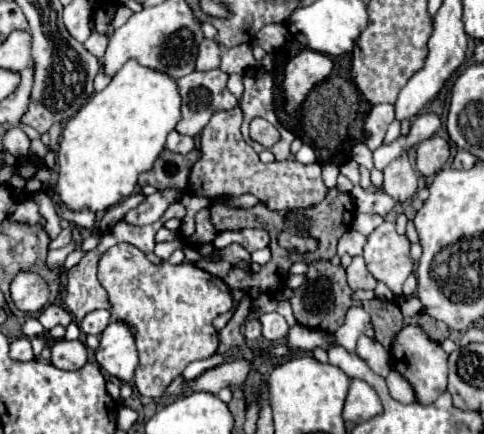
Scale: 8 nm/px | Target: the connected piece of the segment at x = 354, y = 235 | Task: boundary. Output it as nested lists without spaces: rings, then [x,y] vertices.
[[[349,229],[346,236],[342,236],[338,241],[338,256],[348,254],[352,257],[362,255],[366,236],[354,229]]]

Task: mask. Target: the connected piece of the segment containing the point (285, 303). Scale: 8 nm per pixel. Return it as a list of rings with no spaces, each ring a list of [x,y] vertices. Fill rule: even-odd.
[[[280,300],[278,302],[276,312],[284,316],[290,327],[297,325],[291,304],[288,300]]]

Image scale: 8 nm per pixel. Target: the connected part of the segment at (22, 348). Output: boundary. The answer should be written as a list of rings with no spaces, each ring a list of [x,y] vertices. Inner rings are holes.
[[[16,338],[16,340],[12,340],[12,344],[10,344],[10,358],[18,360],[18,362],[30,362],[30,360],[34,360],[30,340],[28,338]]]

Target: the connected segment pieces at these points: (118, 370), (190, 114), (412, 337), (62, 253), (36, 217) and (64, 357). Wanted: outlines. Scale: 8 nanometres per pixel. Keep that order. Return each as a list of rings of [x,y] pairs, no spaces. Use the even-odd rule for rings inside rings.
[[[112,320],[102,332],[100,348],[96,350],[96,360],[110,376],[122,382],[130,382],[138,366],[134,328],[126,322]]]
[[[220,68],[216,70],[208,70],[208,72],[198,72],[194,70],[188,76],[182,76],[178,80],[180,86],[180,96],[182,96],[182,120],[178,122],[176,130],[184,136],[198,136],[202,132],[202,128],[208,124],[208,120],[212,118],[214,112],[220,110],[232,110],[234,106],[238,106],[238,100],[230,94],[230,90],[226,88],[226,80],[228,74],[222,72]]]
[[[406,326],[392,344],[392,368],[412,384],[420,404],[432,404],[446,390],[446,362],[448,354],[436,342],[432,342],[420,326]]]
[[[72,240],[66,248],[58,248],[58,250],[50,250],[48,252],[48,266],[50,268],[60,268],[62,264],[64,264],[64,260],[66,260],[66,256],[72,252],[76,248],[76,242]]]
[[[20,200],[20,202],[16,202],[16,204],[10,208],[8,216],[10,216],[12,220],[24,222],[24,224],[38,224],[38,222],[42,220],[42,216],[40,216],[40,212],[38,212],[38,206],[36,206],[32,200]]]
[[[56,340],[50,362],[60,370],[80,370],[86,364],[86,346],[80,340]]]

